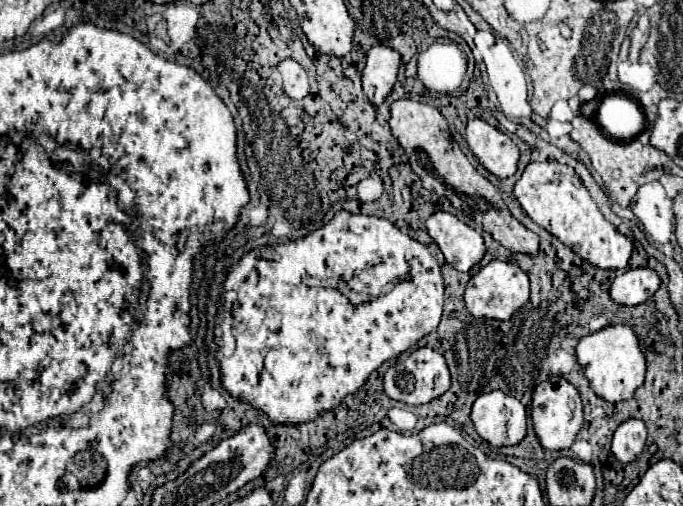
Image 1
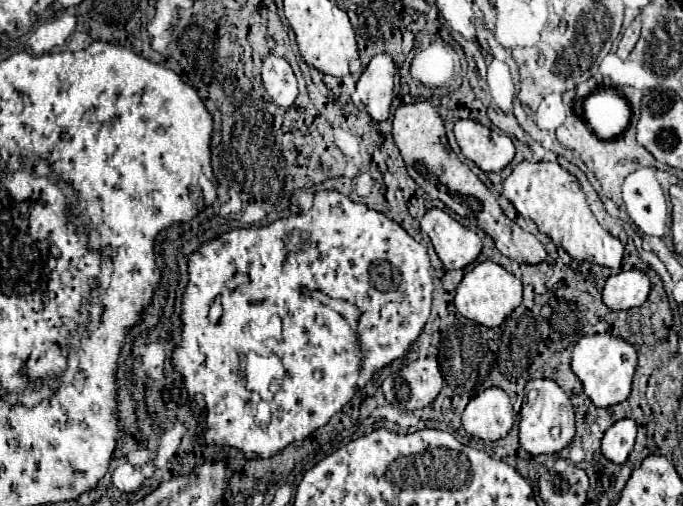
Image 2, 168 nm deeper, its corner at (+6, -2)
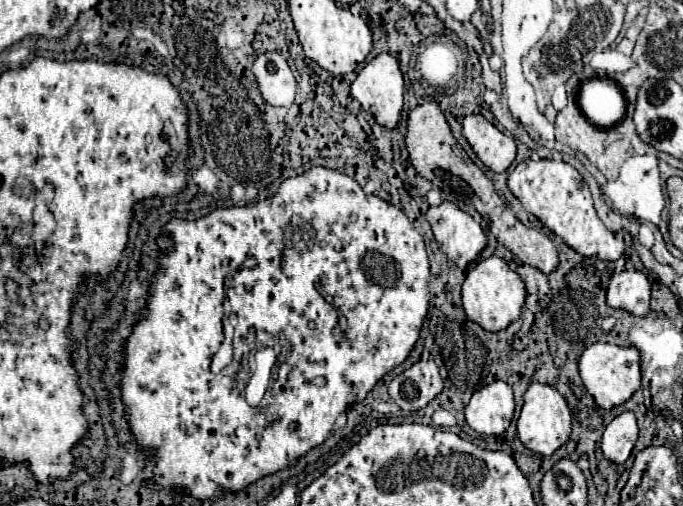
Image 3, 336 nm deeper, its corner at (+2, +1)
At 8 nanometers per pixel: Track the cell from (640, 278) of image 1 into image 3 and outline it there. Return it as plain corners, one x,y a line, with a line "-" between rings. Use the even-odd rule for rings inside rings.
623,270
613,274
607,288
607,304
643,316
649,312
651,282
639,270

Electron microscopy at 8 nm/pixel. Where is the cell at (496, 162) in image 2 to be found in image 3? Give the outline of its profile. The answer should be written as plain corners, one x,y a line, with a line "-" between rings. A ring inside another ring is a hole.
481,114
465,116
463,136
471,144
479,160
493,172
505,172
515,160
515,152
517,152
515,138
511,134
497,130

